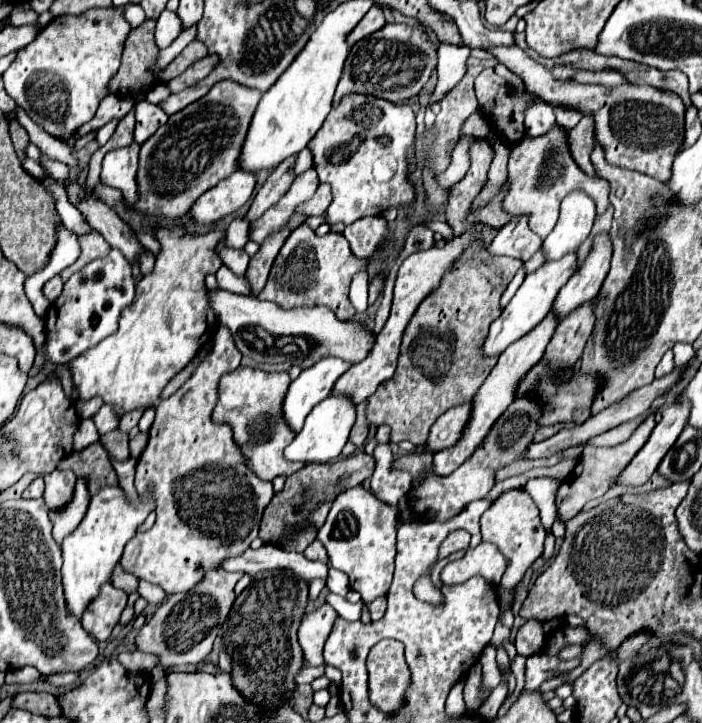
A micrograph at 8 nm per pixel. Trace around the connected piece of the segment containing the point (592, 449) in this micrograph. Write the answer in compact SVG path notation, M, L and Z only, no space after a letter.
M648 416L648 420L644 420L636 432L630 436L630 440L612 446L612 448L600 448L600 446L586 446L578 466L574 468L574 472L570 474L570 478L566 478L556 494L556 510L558 510L558 520L560 522L568 522L570 518L574 518L588 500L592 498L600 498L604 496L604 492L608 492L608 488L614 486L616 478L620 476L620 470L624 470L624 466L628 466L628 462L636 456L636 450L640 450L640 446L644 446L644 442L650 438L652 430L654 430L656 422L654 416Z

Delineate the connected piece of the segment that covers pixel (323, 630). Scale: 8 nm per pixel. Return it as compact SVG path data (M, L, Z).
M322 604L316 610L310 610L300 620L298 640L304 650L304 658L308 660L308 666L320 666L324 664L322 648L324 642L332 630L332 624L336 620L336 610L330 604Z

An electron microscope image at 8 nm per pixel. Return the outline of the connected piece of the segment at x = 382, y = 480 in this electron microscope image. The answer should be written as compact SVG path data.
M378 444L374 450L376 468L372 474L372 492L386 504L398 508L400 496L404 496L410 490L412 476L404 474L400 470L392 470L392 448L390 444Z

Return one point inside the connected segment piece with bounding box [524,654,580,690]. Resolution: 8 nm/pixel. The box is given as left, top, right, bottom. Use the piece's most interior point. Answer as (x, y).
(540, 667)

